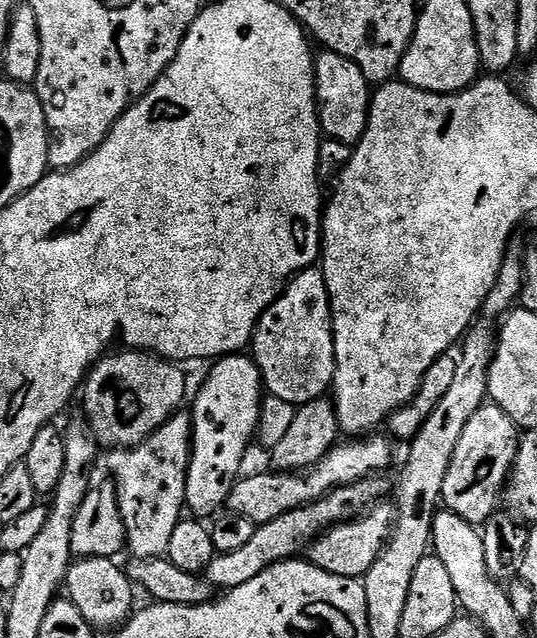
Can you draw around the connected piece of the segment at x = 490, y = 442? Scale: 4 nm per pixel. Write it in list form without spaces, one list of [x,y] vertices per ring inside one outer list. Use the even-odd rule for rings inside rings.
[[[490,402],[482,404],[477,414],[469,418],[461,442],[453,450],[453,462],[449,462],[449,474],[445,474],[442,507],[465,518],[465,522],[482,526],[500,507],[520,439],[521,429],[505,410]]]

